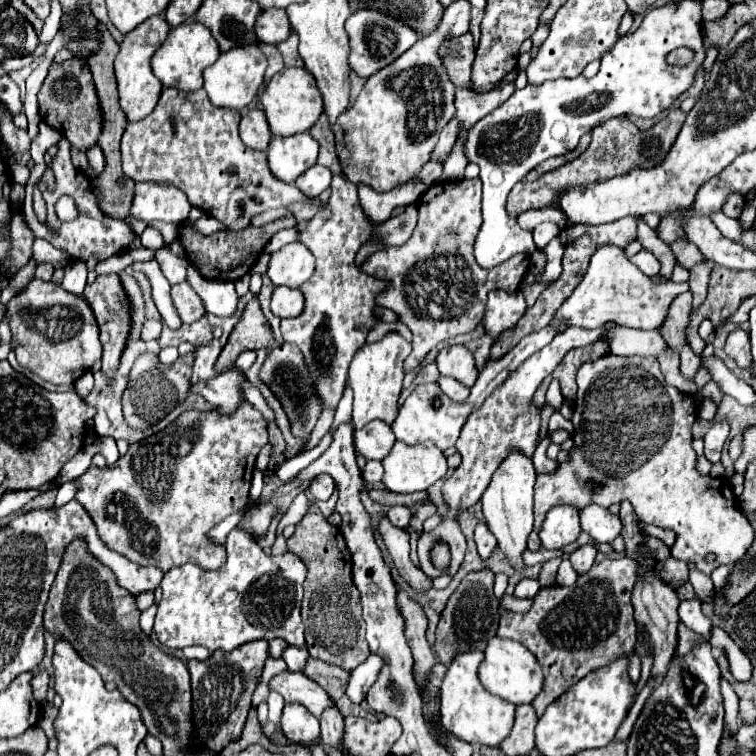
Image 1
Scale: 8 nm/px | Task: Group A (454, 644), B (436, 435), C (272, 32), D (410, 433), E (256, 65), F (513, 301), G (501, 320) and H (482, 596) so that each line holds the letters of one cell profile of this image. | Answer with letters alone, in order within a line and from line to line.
A H
B D
C
E
F G

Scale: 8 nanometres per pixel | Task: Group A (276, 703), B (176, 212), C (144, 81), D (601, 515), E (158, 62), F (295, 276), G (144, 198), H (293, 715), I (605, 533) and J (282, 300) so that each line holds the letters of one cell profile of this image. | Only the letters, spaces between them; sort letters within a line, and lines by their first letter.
A
B G
C
D I
E
F
H
J

